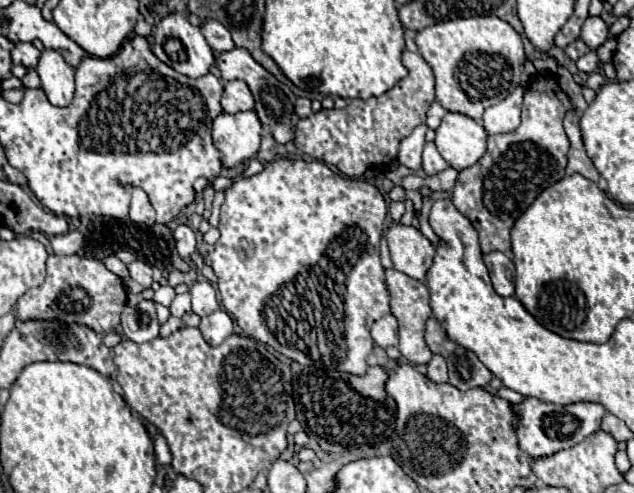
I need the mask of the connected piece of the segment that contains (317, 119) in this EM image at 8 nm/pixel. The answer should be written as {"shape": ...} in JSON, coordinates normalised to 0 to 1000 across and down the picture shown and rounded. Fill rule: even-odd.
{"shape":[[[637,101],[634,130],[644,138],[644,154],[634,158],[618,183],[606,187],[603,195],[580,199],[580,203],[558,199],[558,203],[549,203],[549,215],[539,223],[530,223],[530,219],[505,223],[502,231],[492,231],[489,239],[470,243],[467,264],[464,264],[467,300],[473,300],[479,312],[486,312],[498,325],[508,325],[514,333],[530,337],[539,353],[546,353],[552,361],[574,353],[577,341],[584,341],[584,337],[618,333],[628,316],[631,284],[640,280],[659,252],[672,247],[672,227],[675,227],[678,211],[685,207],[685,150],[681,150],[681,138],[672,130],[672,122],[656,105]]]}

